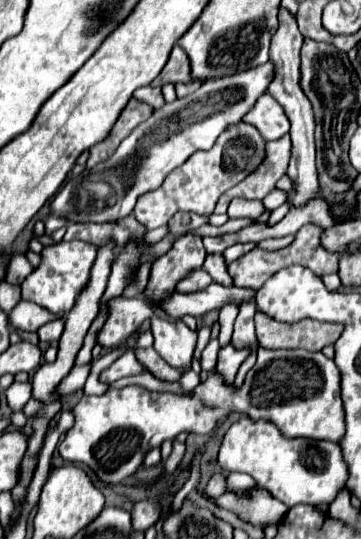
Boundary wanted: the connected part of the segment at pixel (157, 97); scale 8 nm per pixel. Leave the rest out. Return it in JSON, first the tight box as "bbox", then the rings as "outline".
{"bbox":[133,85,165,109],"outline":[[[151,85],[135,89],[133,97],[135,97],[135,99],[139,99],[139,101],[147,101],[153,109],[157,109],[157,107],[161,107],[161,105],[165,103],[163,93],[161,93],[161,87],[151,87]]]}

